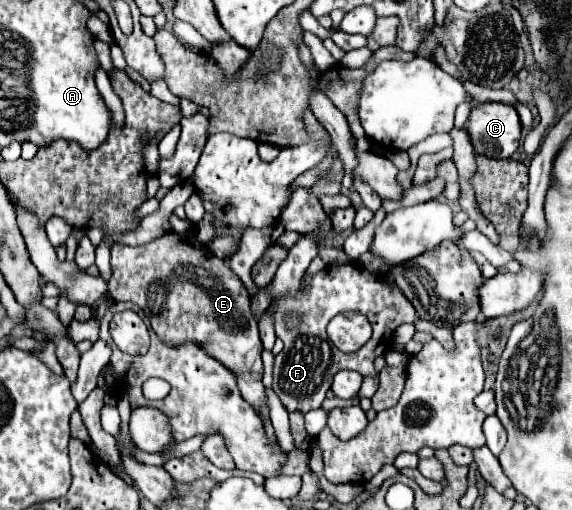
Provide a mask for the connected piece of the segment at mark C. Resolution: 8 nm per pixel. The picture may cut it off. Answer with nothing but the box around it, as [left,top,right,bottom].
[466,103,520,159]

